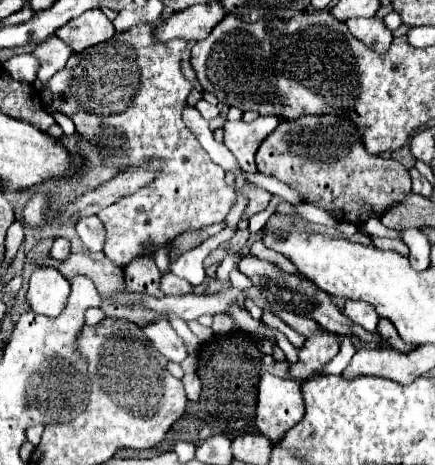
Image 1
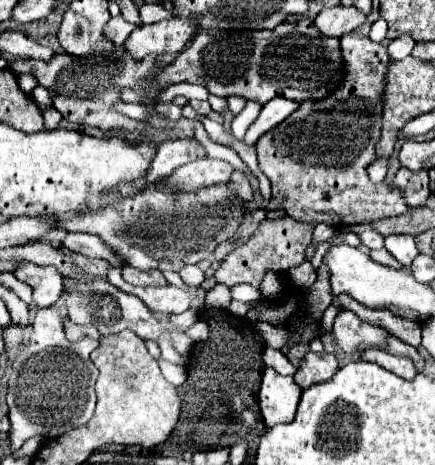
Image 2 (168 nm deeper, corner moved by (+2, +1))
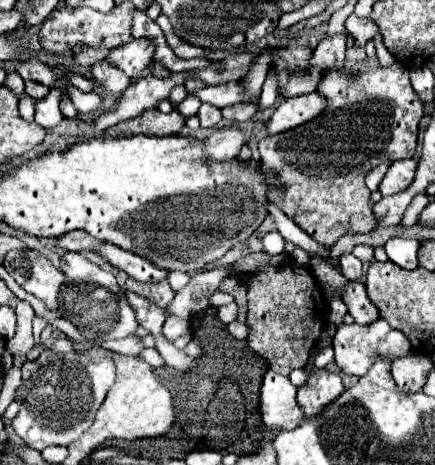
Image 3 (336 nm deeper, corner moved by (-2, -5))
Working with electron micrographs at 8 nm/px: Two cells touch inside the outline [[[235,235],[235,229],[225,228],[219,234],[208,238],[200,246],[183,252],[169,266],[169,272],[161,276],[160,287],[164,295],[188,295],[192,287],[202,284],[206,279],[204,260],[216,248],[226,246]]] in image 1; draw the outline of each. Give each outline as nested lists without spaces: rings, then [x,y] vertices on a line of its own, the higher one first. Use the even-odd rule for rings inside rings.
[[[225,228],[219,234],[208,238],[200,246],[183,252],[181,256],[169,266],[169,270],[193,286],[202,284],[206,279],[204,260],[216,248],[226,246],[235,235],[235,229]]]
[[[171,271],[164,273],[161,276],[160,287],[166,296],[188,295],[191,294],[193,290],[193,285],[190,284],[190,282],[183,280],[183,278],[180,278]]]

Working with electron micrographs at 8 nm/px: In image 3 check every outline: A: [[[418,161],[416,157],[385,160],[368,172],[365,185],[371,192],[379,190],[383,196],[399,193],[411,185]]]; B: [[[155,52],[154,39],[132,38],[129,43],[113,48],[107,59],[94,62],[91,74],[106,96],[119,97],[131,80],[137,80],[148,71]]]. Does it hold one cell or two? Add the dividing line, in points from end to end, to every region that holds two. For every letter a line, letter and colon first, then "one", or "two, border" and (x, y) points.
A: two, border (393, 162), (382, 177), (378, 186), (379, 189)
B: two, border (106, 59), (119, 68), (131, 79)

